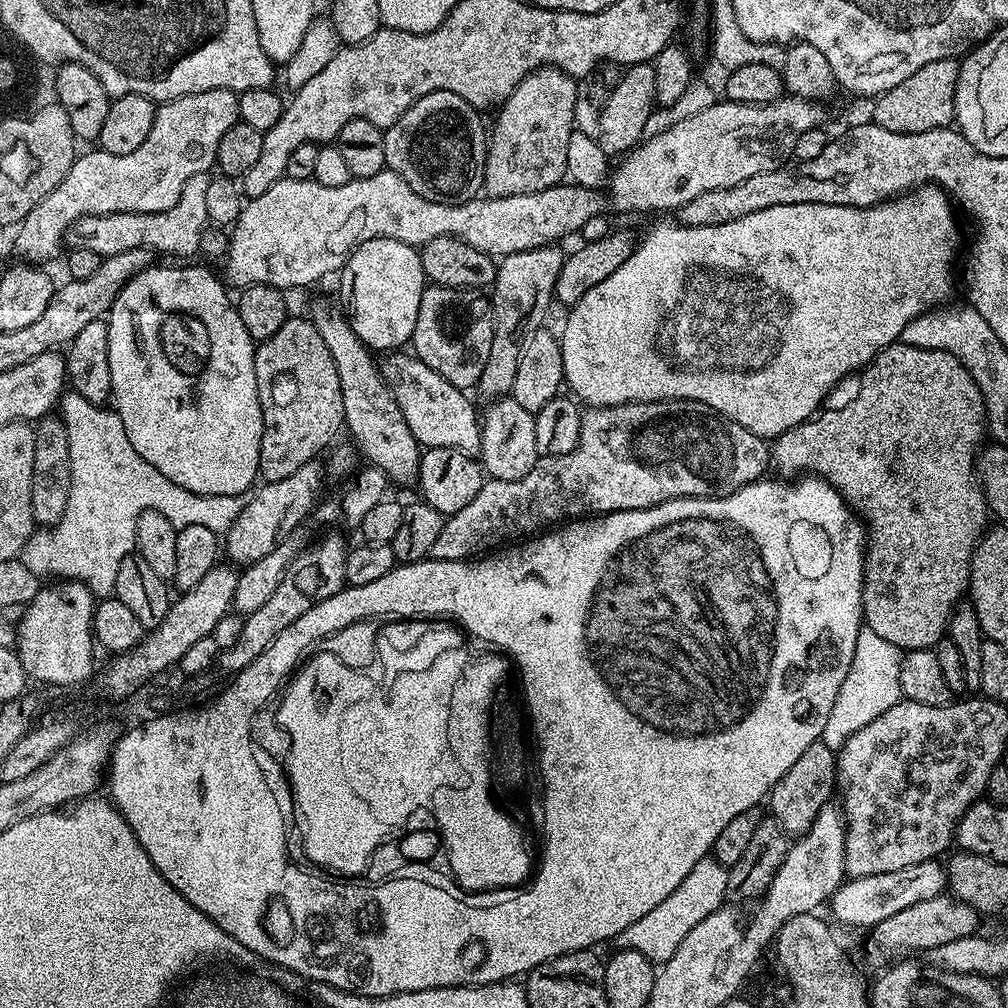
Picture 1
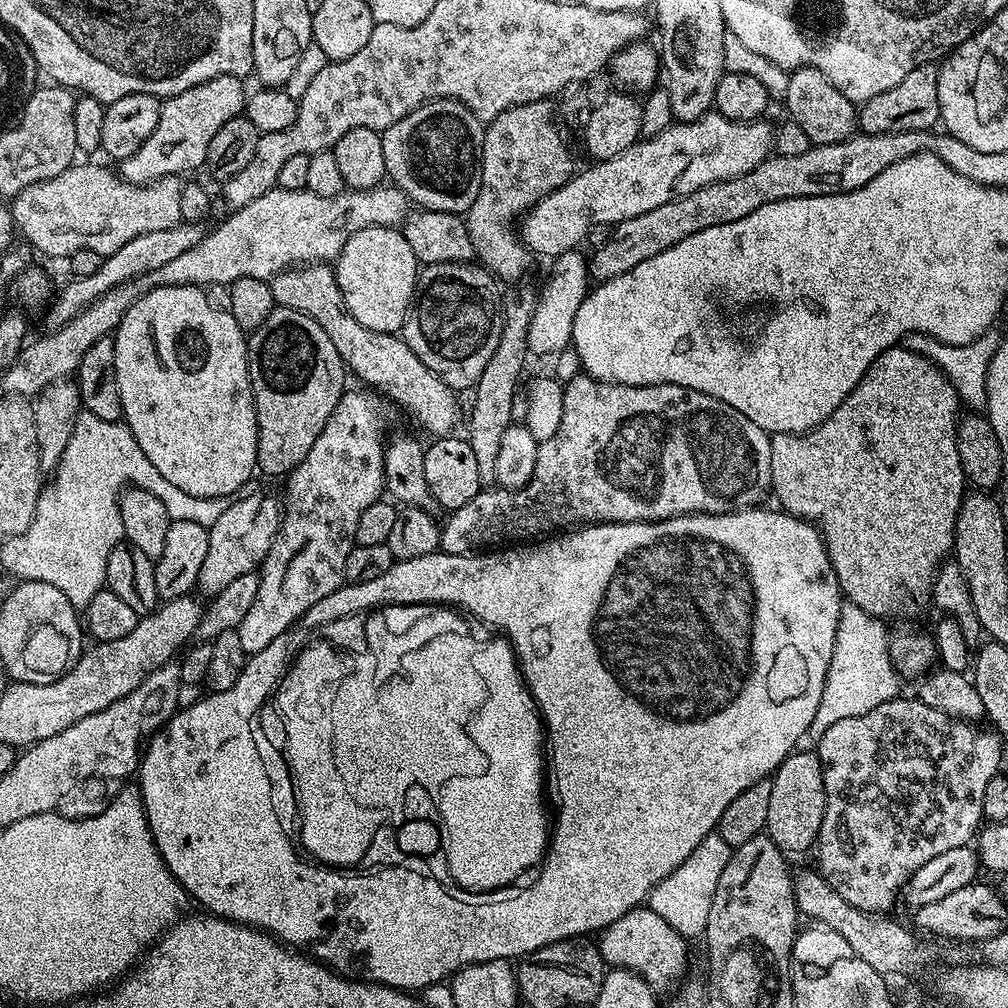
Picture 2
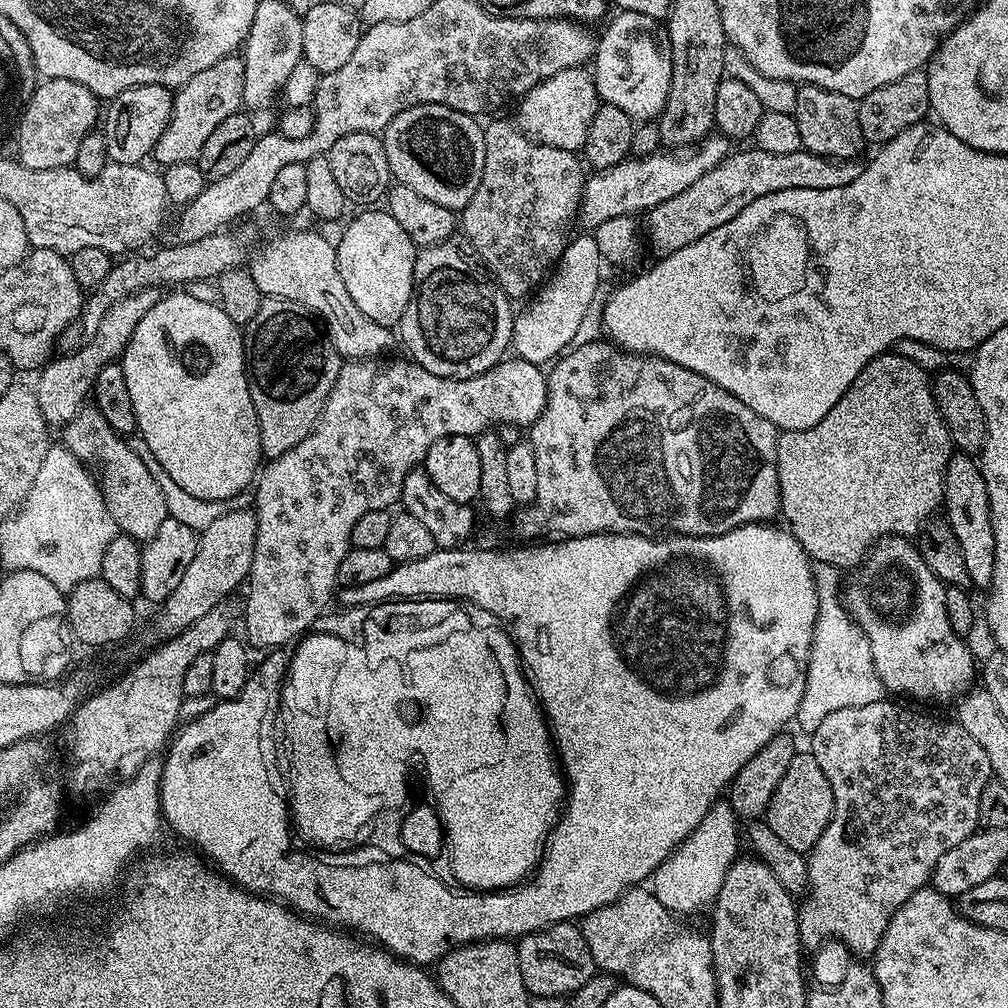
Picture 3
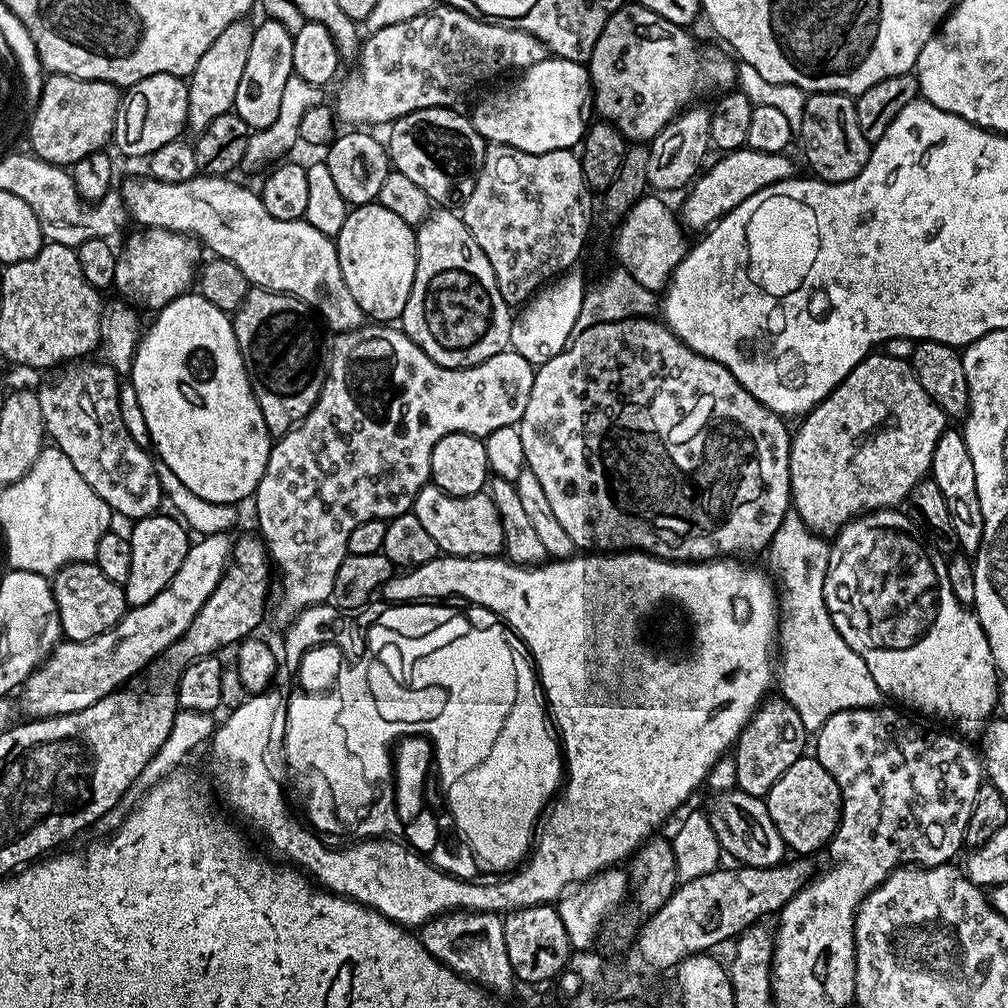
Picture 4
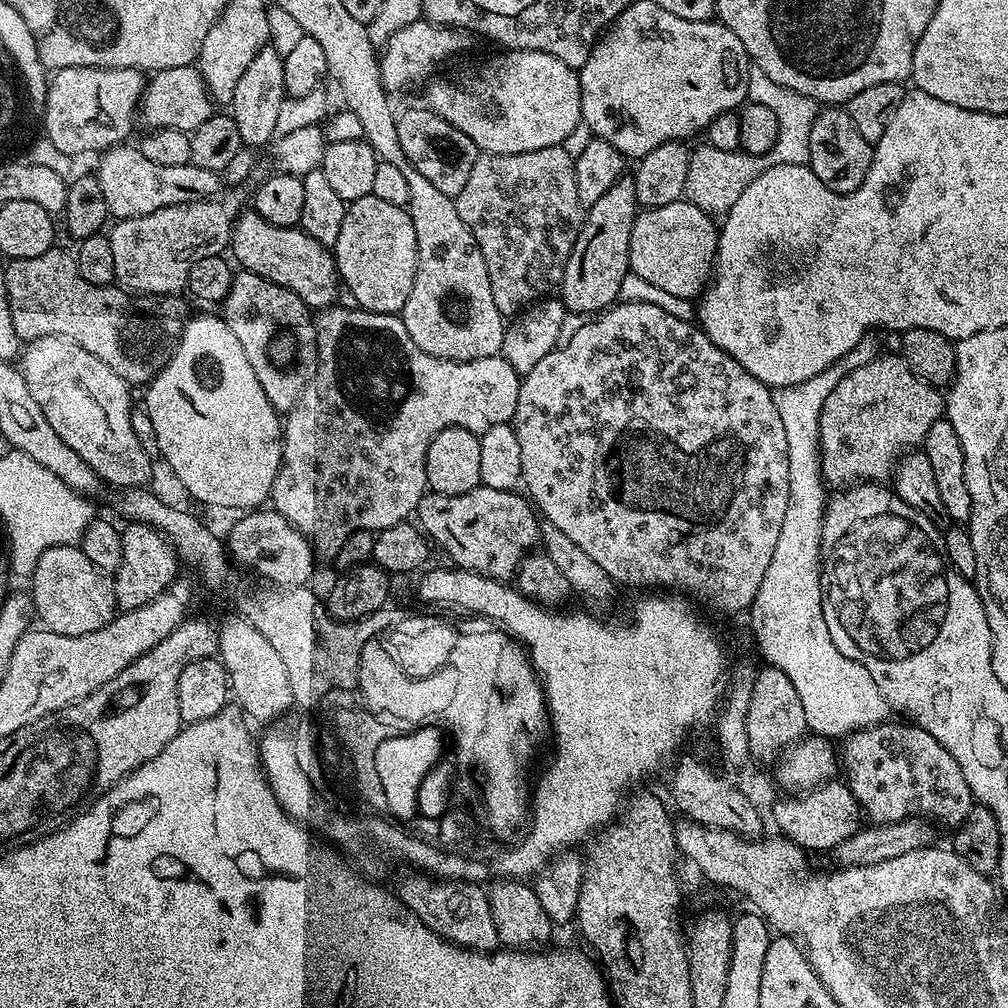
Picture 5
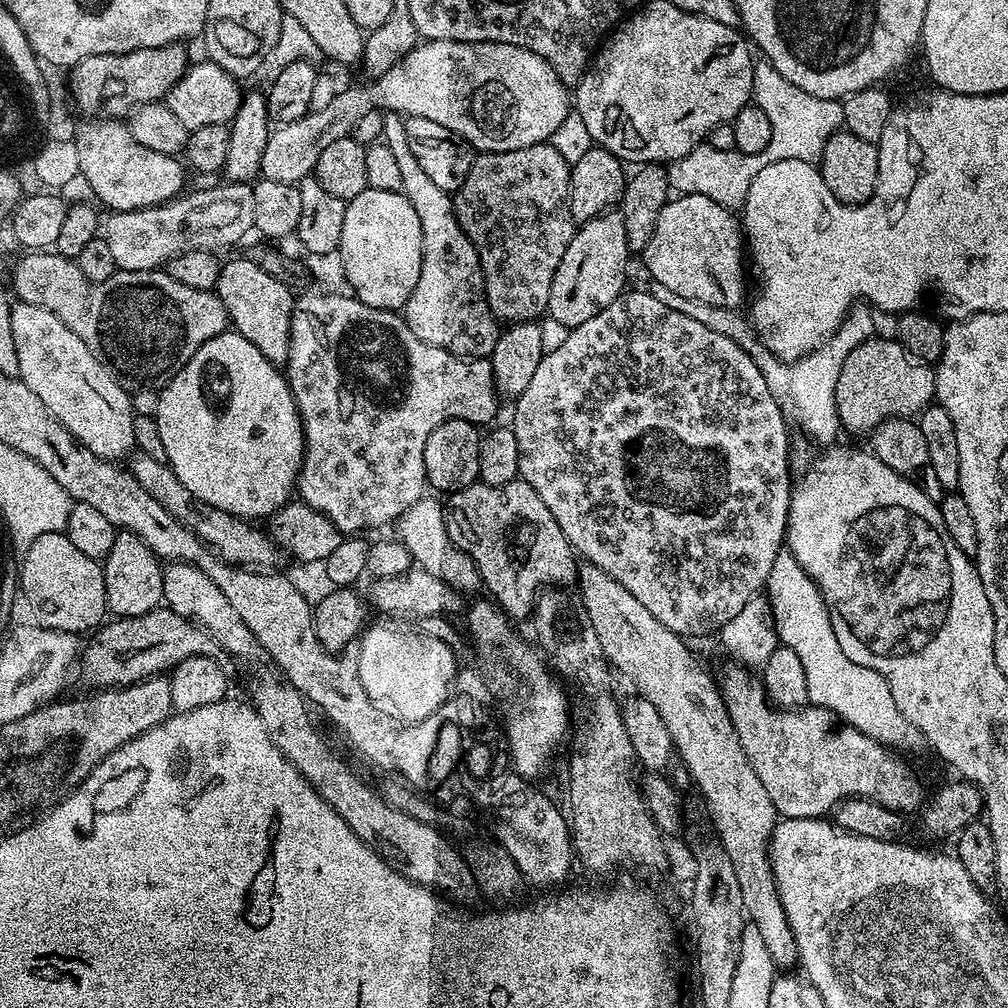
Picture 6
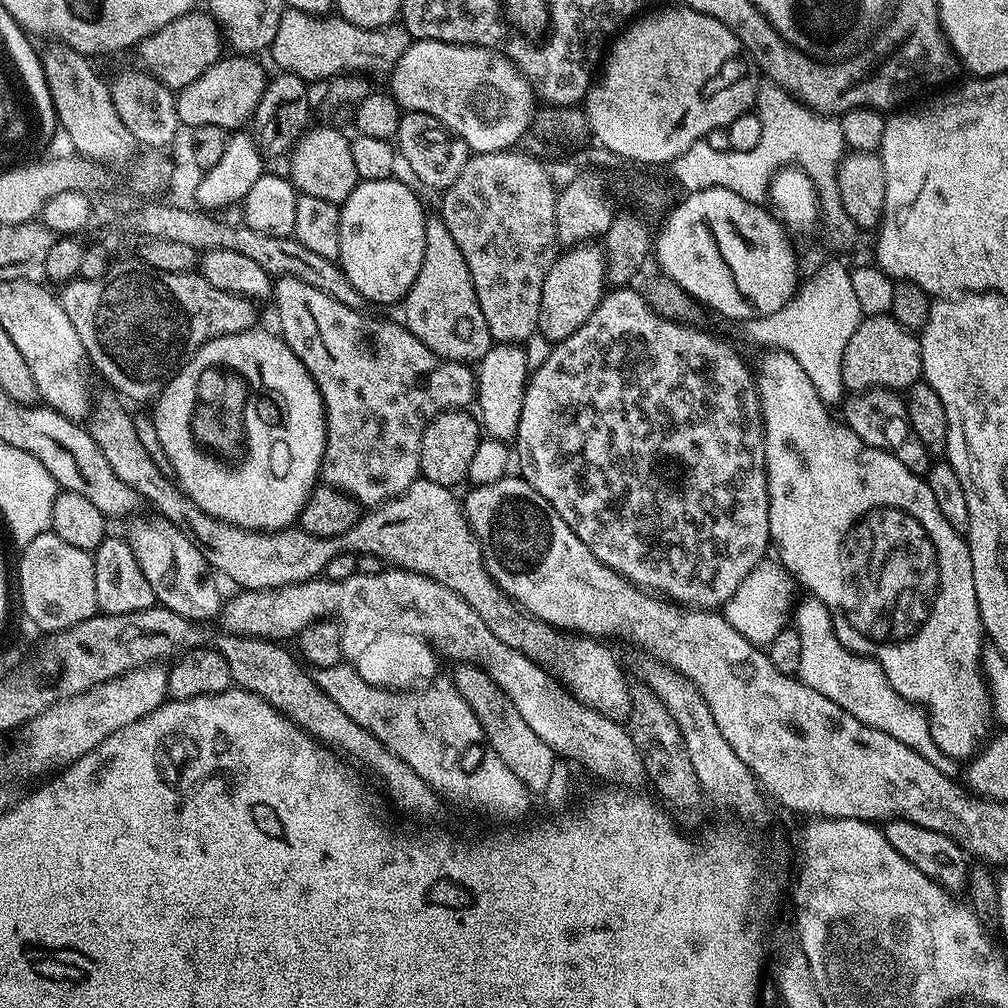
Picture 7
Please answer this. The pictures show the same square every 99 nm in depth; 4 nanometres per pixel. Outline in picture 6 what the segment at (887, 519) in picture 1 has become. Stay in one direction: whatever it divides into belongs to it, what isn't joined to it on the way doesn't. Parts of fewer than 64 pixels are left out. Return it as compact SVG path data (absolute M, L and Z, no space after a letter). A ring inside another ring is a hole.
M869 338L858 345L842 362L842 374L838 374L836 387L836 409L840 415L843 431L871 433L884 420L896 416L915 417L933 403L936 394L936 374L931 363L922 361L908 351L899 339L876 340Z

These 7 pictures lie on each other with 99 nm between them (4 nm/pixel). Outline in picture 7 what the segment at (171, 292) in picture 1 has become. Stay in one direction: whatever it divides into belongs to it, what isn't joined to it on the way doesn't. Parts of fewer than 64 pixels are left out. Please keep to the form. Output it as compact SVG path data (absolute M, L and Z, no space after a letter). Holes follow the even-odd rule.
M249 330L239 332L237 336L219 336L204 343L173 375L164 391L155 397L156 409L151 409L150 415L154 422L154 430L158 430L162 450L166 450L166 458L172 467L171 475L184 489L185 494L194 502L198 502L202 510L206 510L206 514L236 524L240 528L250 528L258 532L278 532L281 528L290 528L297 523L305 502L317 487L321 479L320 464L324 461L328 432L324 429L324 399L320 397L318 386L306 370L306 366L302 366L300 359L292 353L283 338L260 331Z

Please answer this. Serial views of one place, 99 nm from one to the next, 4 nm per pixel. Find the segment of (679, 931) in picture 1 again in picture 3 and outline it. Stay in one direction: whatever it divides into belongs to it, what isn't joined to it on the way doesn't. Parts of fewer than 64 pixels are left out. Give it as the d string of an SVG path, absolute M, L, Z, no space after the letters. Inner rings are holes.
M726 798L716 800L702 821L656 868L650 888L669 912L682 916L711 905L725 881L726 871L738 858L738 817Z

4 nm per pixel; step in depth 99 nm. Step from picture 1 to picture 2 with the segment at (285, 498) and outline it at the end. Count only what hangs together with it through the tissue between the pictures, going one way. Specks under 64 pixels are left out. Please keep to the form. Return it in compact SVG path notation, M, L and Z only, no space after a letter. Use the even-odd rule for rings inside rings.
M257 490L254 498L236 498L227 506L226 511L218 517L208 529L210 547L206 550L206 562L202 562L202 570L196 579L199 591L205 592L205 597L218 595L230 582L242 578L242 574L256 572L263 564L270 546L280 529L282 519L282 504L279 499L264 496Z

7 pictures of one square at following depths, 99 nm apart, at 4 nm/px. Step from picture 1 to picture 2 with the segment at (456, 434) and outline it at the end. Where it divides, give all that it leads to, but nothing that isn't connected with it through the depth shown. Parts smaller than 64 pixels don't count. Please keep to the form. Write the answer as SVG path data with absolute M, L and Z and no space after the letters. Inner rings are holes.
M327 263L282 272L272 277L270 283L279 307L306 312L314 318L314 322L326 330L330 342L334 342L334 350L338 350L345 369L364 383L361 385L401 404L429 432L429 437L450 436L457 431L459 424L461 427L462 412L460 416L460 404L453 388L442 382L442 378L438 378L438 374L434 374L434 370L430 370L430 366L426 366L426 362L422 362L422 358L418 358L418 354L414 354L399 335L363 328L358 318L350 314L346 298L342 298L342 290L336 281L336 273Z

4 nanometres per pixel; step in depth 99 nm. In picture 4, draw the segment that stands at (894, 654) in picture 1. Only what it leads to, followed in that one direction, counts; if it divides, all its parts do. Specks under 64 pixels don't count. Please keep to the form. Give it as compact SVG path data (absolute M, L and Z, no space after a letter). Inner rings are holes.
M790 510L766 549L766 557L772 563L771 575L778 578L782 589L778 600L782 613L778 620L778 688L790 706L798 710L802 726L810 734L819 732L826 718L842 710L875 708L882 700L878 682L870 678L866 662L846 646L826 610L824 583L829 547L827 539L811 532L800 515Z

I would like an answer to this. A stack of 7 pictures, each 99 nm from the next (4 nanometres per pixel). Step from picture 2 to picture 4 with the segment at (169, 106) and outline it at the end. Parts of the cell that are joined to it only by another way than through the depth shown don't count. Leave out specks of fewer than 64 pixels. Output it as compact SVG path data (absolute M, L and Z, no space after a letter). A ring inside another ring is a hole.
M247 19L236 20L218 38L214 38L214 46L198 58L198 66L194 66L192 75L187 77L190 110L188 111L188 128L193 133L204 131L214 118L233 111L234 98L238 94L238 78L242 78L242 70L246 70L246 58L250 55L250 42L254 31L253 25Z

